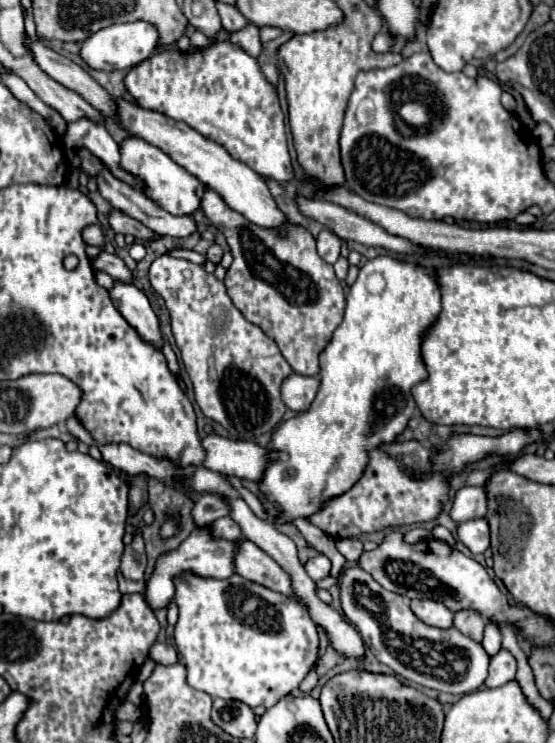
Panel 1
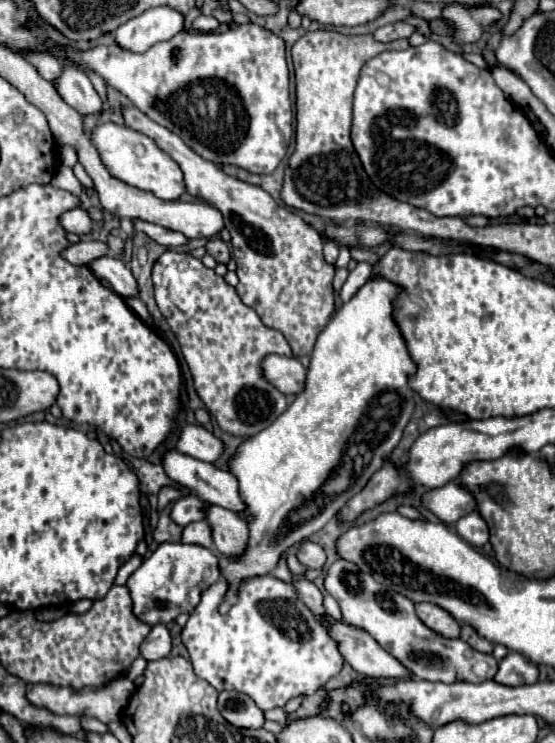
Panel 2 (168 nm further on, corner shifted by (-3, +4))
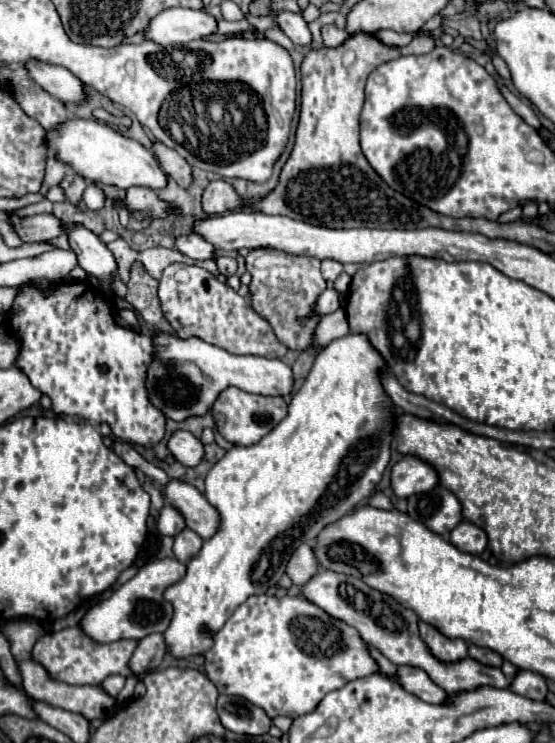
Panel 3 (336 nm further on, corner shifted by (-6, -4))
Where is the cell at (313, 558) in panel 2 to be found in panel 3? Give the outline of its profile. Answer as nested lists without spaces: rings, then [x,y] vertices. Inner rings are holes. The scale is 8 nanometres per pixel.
[[[302,544],[290,558],[286,574],[292,578],[294,584],[306,584],[318,572],[318,558],[308,544]]]

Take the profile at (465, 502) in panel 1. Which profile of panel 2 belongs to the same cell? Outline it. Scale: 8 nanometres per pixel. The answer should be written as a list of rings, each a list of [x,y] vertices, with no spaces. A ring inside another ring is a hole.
[[[453,480],[441,488],[423,492],[421,506],[433,512],[441,522],[453,524],[475,510],[475,498],[471,498],[471,494],[467,494],[467,490],[463,490],[463,486]]]

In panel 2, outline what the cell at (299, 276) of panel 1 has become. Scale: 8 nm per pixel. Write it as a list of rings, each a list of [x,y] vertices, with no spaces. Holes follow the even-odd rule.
[[[127,106],[123,118],[129,128],[149,136],[177,162],[183,172],[185,190],[191,196],[203,198],[221,210],[237,260],[239,284],[235,290],[239,298],[259,314],[265,326],[279,330],[287,338],[293,356],[307,356],[315,346],[317,334],[325,328],[335,310],[335,294],[331,290],[335,266],[327,264],[323,258],[323,240],[319,232],[295,212],[279,206],[263,188],[227,176],[213,162],[199,158],[179,136],[151,122],[143,112],[135,110],[135,106]]]

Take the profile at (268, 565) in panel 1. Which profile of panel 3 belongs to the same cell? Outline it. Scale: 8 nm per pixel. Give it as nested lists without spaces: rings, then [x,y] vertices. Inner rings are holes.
[[[172,480],[162,490],[164,498],[170,500],[186,518],[186,526],[192,528],[202,540],[210,538],[218,530],[218,510],[206,502],[206,498],[190,484]]]

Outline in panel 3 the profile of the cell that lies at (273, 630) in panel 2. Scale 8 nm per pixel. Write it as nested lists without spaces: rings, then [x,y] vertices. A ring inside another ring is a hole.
[[[250,596],[242,606],[238,606],[230,620],[216,634],[212,634],[212,638],[214,646],[204,654],[204,670],[210,682],[218,686],[220,694],[246,698],[262,708],[270,718],[304,716],[312,712],[328,692],[342,688],[350,680],[378,672],[378,664],[370,658],[358,632],[352,626],[328,616],[322,608],[302,596]]]

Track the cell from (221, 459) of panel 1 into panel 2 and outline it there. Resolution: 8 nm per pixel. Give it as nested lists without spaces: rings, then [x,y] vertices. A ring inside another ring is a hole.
[[[185,424],[179,432],[175,450],[203,462],[215,462],[221,456],[223,442],[215,438],[211,432],[207,432],[203,426]]]

